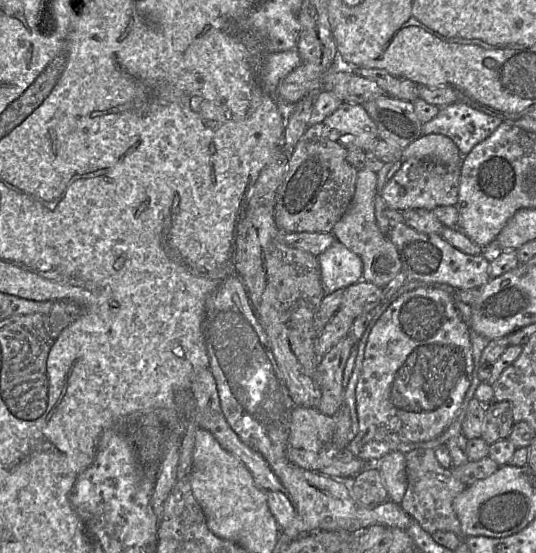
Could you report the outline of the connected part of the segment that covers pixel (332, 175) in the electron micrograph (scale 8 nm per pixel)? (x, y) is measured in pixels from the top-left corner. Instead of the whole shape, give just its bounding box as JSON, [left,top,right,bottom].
[274,123,359,233]

